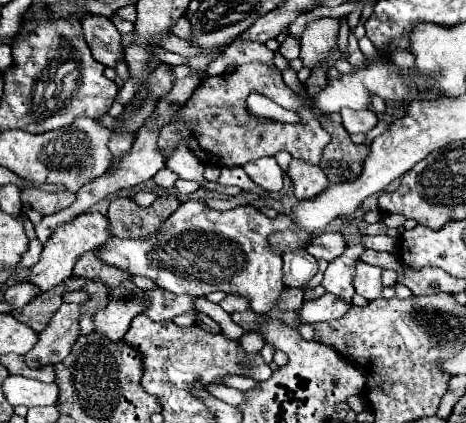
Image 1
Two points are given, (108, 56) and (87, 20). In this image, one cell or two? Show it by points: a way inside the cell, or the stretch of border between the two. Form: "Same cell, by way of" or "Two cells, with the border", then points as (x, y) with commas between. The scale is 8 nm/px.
Same cell, by way of (94, 45)

